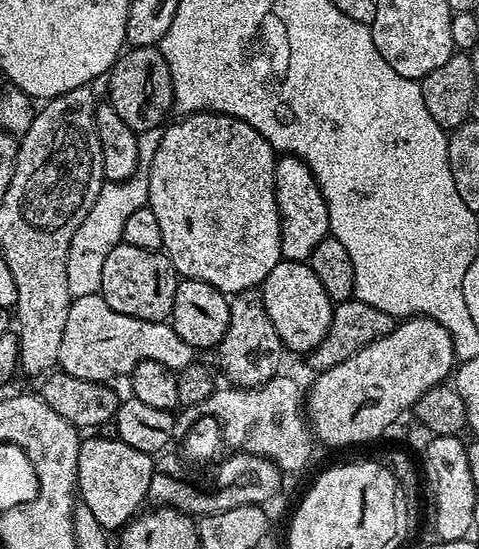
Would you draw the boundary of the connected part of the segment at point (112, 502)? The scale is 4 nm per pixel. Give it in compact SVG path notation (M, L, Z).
M122 439L81 440L78 449L77 494L88 509L92 509L96 521L108 529L121 529L139 514L142 502L147 502L150 482L156 470L155 460L142 451L132 449Z

